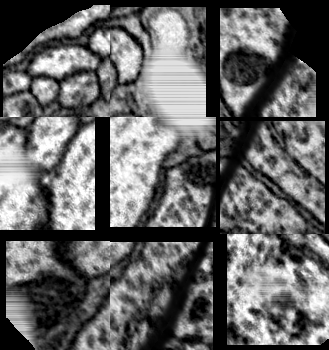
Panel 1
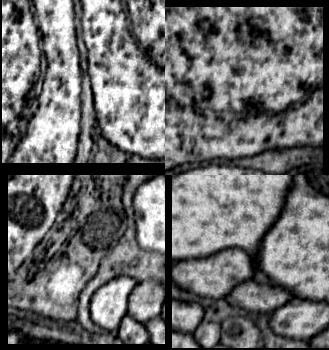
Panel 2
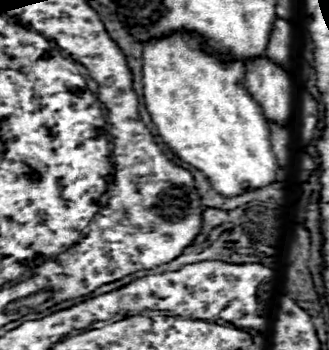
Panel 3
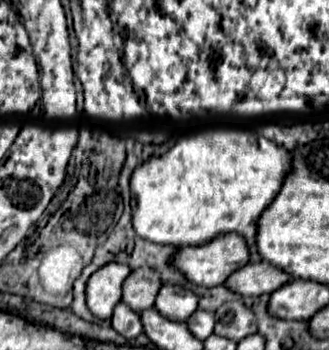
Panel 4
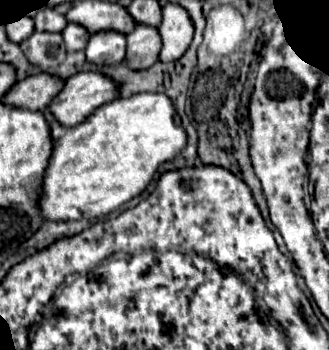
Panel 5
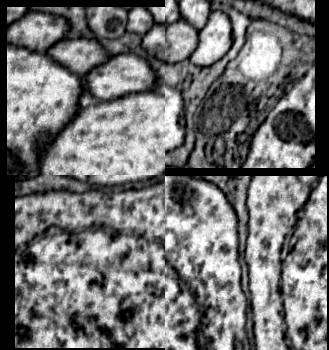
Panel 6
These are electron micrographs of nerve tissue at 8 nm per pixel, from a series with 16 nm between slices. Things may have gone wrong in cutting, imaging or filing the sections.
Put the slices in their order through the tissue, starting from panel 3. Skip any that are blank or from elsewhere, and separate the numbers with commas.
3, 1, 6, 5, 4, 2

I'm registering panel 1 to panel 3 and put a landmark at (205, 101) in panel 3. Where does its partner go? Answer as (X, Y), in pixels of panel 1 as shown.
(85, 190)

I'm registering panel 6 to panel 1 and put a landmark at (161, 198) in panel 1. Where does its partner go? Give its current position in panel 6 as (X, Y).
(155, 183)

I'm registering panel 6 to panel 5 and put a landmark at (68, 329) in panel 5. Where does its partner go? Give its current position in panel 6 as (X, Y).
(31, 279)

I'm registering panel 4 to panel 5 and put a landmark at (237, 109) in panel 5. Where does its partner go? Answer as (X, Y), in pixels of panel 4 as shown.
(74, 187)

